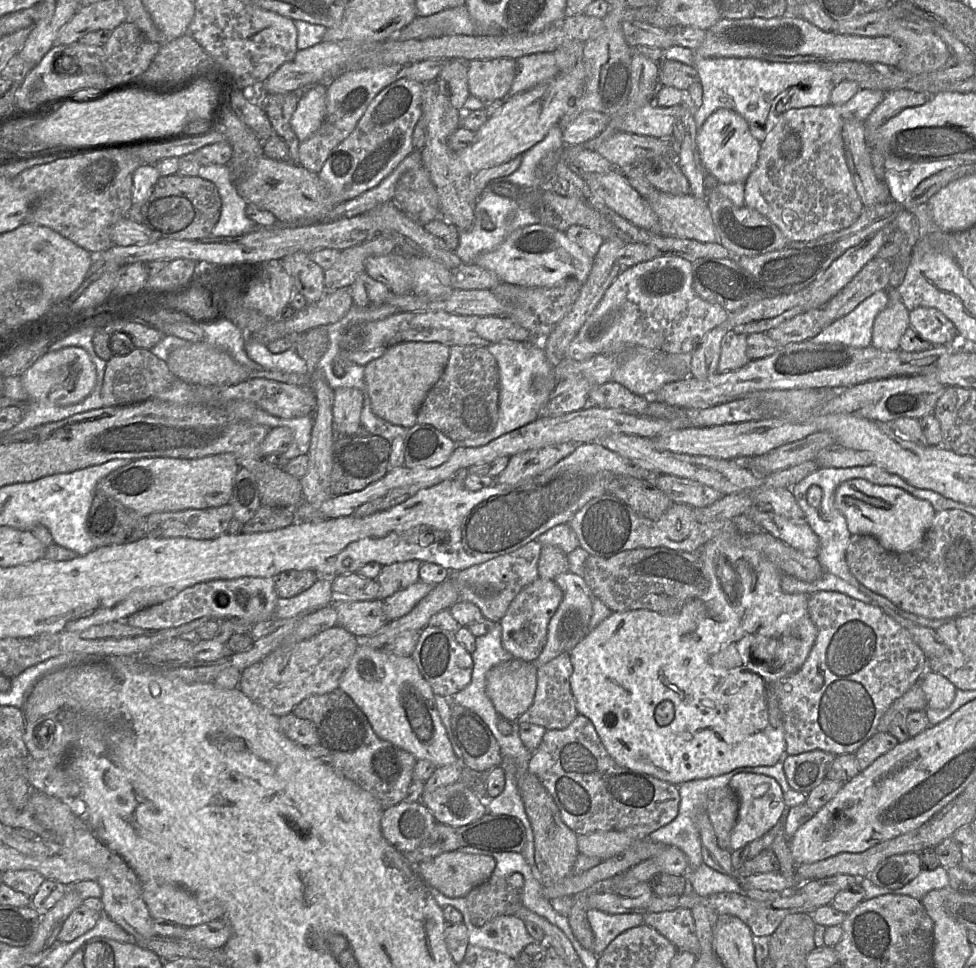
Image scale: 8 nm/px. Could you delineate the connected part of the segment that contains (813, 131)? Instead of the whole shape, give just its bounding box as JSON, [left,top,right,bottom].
[745,88,885,242]

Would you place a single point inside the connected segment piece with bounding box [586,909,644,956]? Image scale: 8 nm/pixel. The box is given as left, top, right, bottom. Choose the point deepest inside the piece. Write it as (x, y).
(605, 927)

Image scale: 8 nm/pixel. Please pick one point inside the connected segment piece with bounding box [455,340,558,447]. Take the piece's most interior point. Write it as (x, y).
(526, 376)

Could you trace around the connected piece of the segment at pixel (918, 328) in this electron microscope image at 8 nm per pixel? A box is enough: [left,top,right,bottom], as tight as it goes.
[909,307,957,346]

